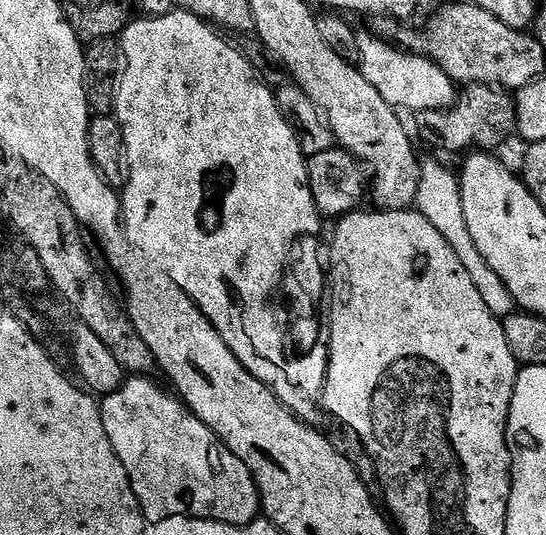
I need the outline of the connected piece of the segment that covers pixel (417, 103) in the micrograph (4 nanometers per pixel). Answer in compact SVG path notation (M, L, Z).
M365 33L359 35L357 66L363 72L365 81L369 81L369 85L373 85L377 93L381 93L381 97L390 107L402 109L404 112L407 110L411 111L410 113L418 113L445 111L455 104L457 84L431 59L400 49L388 40L372 35L365 35Z

